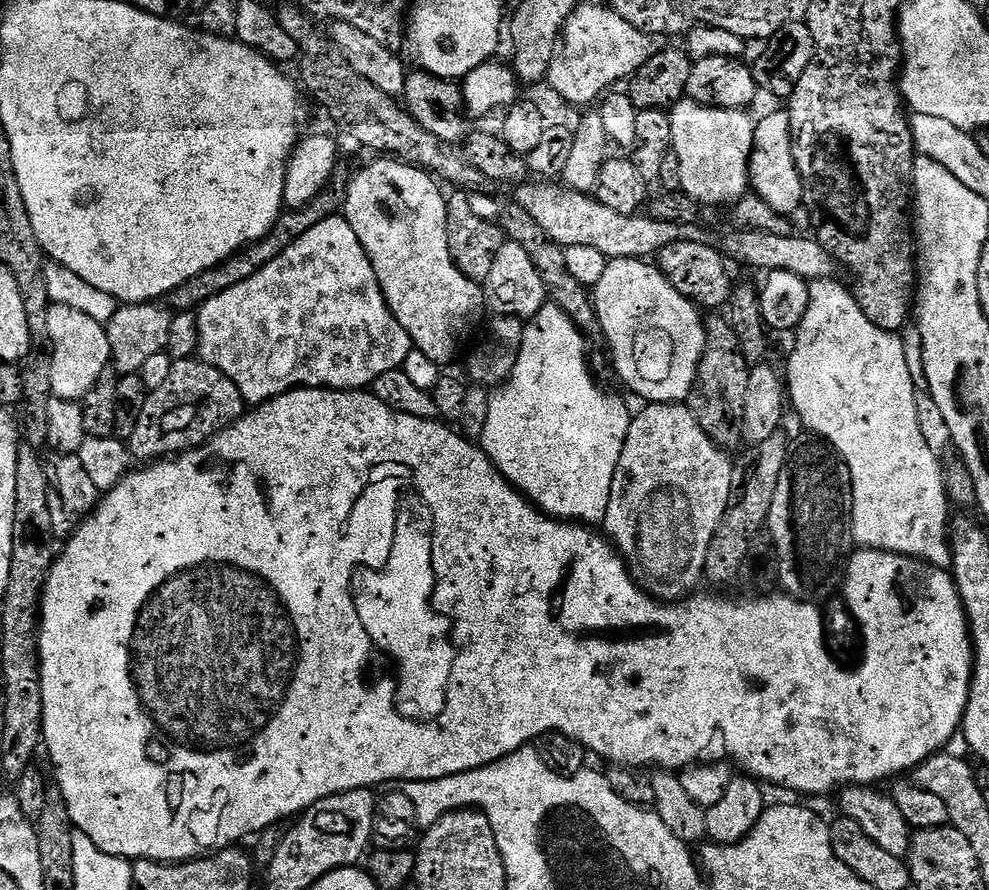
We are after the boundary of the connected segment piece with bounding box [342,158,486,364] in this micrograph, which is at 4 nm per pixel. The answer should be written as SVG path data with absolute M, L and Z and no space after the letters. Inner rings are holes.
M376 158L373 160L376 161L373 164L366 165L361 170L360 176L354 177L349 184L346 184L346 195L342 209L343 215L346 217L349 226L354 230L354 234L358 234L358 242L362 242L362 246L374 266L374 274L384 292L384 301L388 303L388 309L394 314L396 321L408 331L408 336L412 339L413 345L426 359L433 360L436 364L448 364L456 356L456 347L460 344L459 336L463 334L464 328L468 328L472 324L472 315L480 307L482 309L485 307L486 301L483 287L477 281L463 276L456 263L452 260L452 255L448 249L448 202L445 193L440 193L439 186L441 187L441 185L425 169L405 164L395 158Z

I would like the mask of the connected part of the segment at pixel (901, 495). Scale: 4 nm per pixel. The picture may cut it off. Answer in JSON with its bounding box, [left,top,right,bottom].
[786,278,952,569]

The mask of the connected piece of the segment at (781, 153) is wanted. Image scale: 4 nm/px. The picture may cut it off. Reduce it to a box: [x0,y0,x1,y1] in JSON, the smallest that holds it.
[750,111,804,214]

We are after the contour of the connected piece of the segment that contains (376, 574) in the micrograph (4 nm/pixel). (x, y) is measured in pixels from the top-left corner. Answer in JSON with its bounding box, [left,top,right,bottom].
[354,510,457,722]

